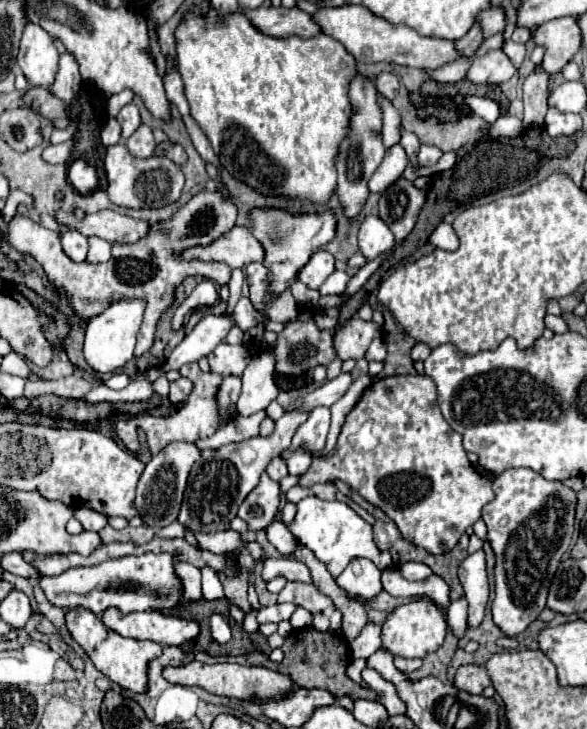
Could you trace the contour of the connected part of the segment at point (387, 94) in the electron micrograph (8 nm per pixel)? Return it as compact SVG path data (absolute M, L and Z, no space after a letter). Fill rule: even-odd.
M381 73L375 77L375 85L385 99L393 99L399 89L399 79L393 73Z

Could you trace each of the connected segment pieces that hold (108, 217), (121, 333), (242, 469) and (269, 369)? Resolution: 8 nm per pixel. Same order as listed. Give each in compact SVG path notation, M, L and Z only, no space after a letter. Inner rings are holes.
M109 209L85 215L85 219L57 213L57 221L61 225L69 225L69 229L77 229L87 237L97 235L101 239L107 239L109 243L137 243L147 237L151 229L151 223L145 219L131 219Z
M133 299L133 301L115 301L109 309L105 309L105 313L93 317L87 325L87 335L85 335L85 349L83 349L85 361L97 373L113 373L119 367L123 367L133 357L143 315L145 315L145 301Z
M285 411L281 419L275 421L275 431L269 437L253 437L241 443L229 443L221 449L203 449L201 459L193 465L183 495L183 505L177 521L185 525L185 541L197 547L197 533L217 533L229 529L231 519L237 515L241 501L257 487L257 481L269 461L281 455L291 445L291 437L297 425L305 421L309 413L289 413Z
M263 349L255 353L241 377L243 391L237 403L239 415L251 415L261 409L267 409L267 405L277 397L279 391L273 375L275 375L273 351Z

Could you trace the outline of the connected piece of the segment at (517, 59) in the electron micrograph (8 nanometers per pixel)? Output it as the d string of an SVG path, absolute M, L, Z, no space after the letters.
M509 43L509 45L505 45L503 47L503 51L509 55L509 59L519 67L519 63L525 59L525 45L521 45L521 43Z

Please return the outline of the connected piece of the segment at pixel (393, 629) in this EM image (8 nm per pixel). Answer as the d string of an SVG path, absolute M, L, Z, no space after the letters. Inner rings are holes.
M419 595L417 599L389 611L381 631L383 647L389 649L393 655L419 657L419 659L423 659L427 653L437 651L443 645L445 637L447 637L447 619L429 595Z

